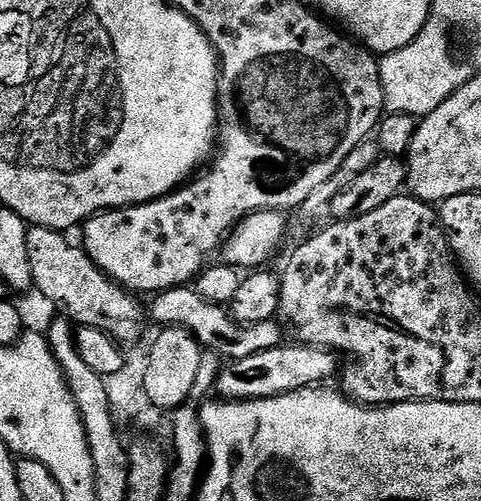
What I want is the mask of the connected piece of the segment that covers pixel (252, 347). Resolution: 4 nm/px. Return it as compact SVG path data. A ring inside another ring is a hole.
M192 286L172 287L152 296L153 304L148 304L147 315L157 322L158 328L182 327L191 332L202 348L214 351L217 355L226 355L226 360L232 361L251 357L255 353L263 353L263 349L282 346L282 324L276 318L262 323L238 323L232 314L222 304L212 303L201 296Z

